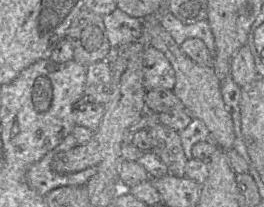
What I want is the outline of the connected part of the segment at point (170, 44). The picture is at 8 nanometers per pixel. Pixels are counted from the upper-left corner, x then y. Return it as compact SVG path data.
M161 25L151 30L150 45L161 51L171 63L175 72L173 92L182 102L192 118L201 120L210 132L211 141L219 148L233 148L234 127L230 112L227 110L221 94L221 81L211 65L199 65L181 49L171 34Z

